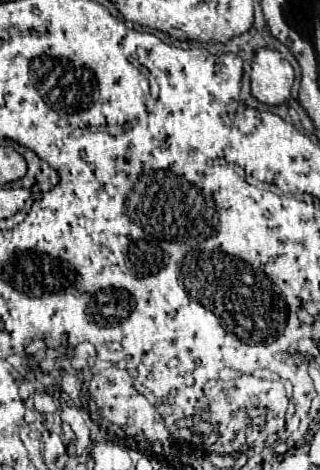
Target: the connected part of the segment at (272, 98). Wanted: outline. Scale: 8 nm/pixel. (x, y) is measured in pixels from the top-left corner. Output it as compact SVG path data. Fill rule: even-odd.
M259 49L253 59L251 93L265 105L281 105L291 97L295 71L275 49Z

